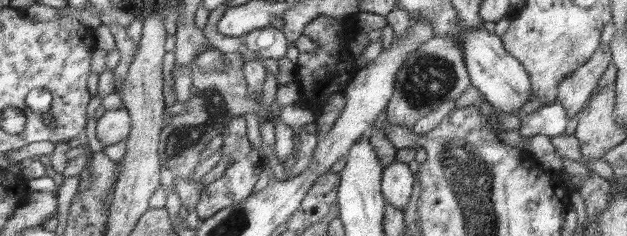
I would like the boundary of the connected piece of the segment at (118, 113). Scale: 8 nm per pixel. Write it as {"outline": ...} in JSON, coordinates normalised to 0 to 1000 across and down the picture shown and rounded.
{"outline":[[[198,449],[169,466],[153,517],[155,585],[169,623],[199,593],[207,564],[209,517],[207,483]]]}

